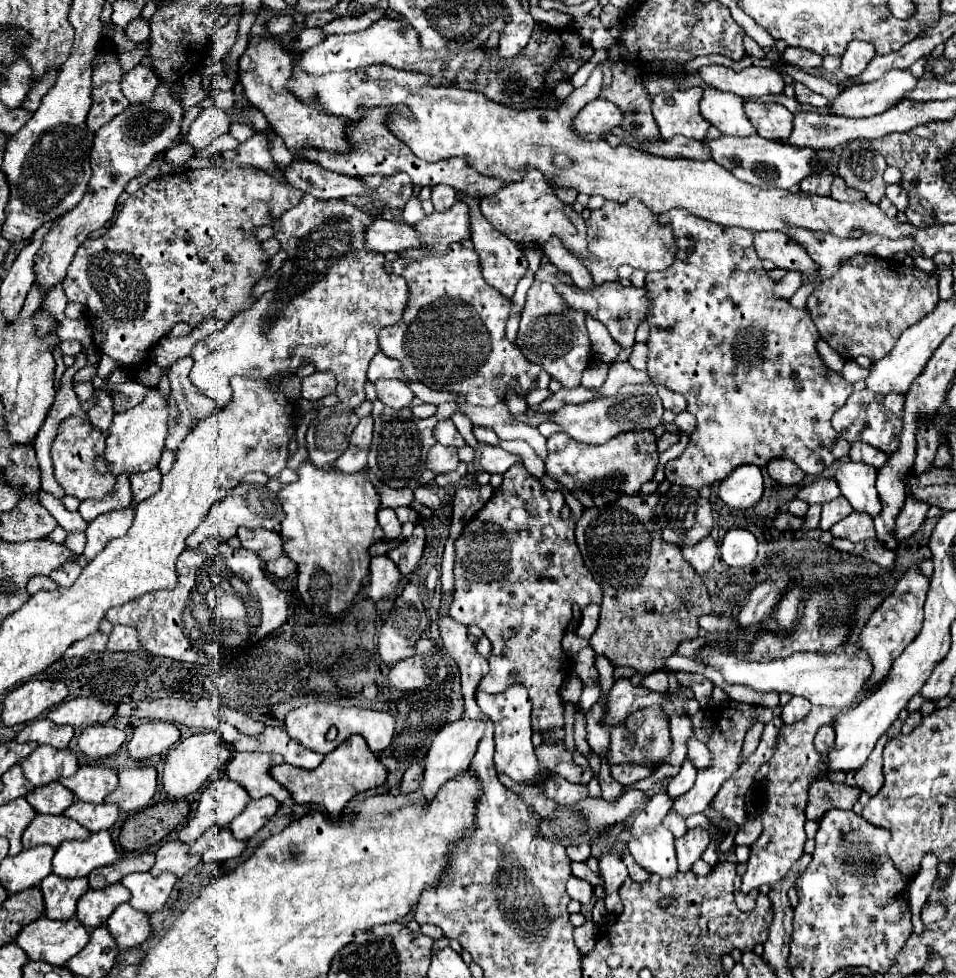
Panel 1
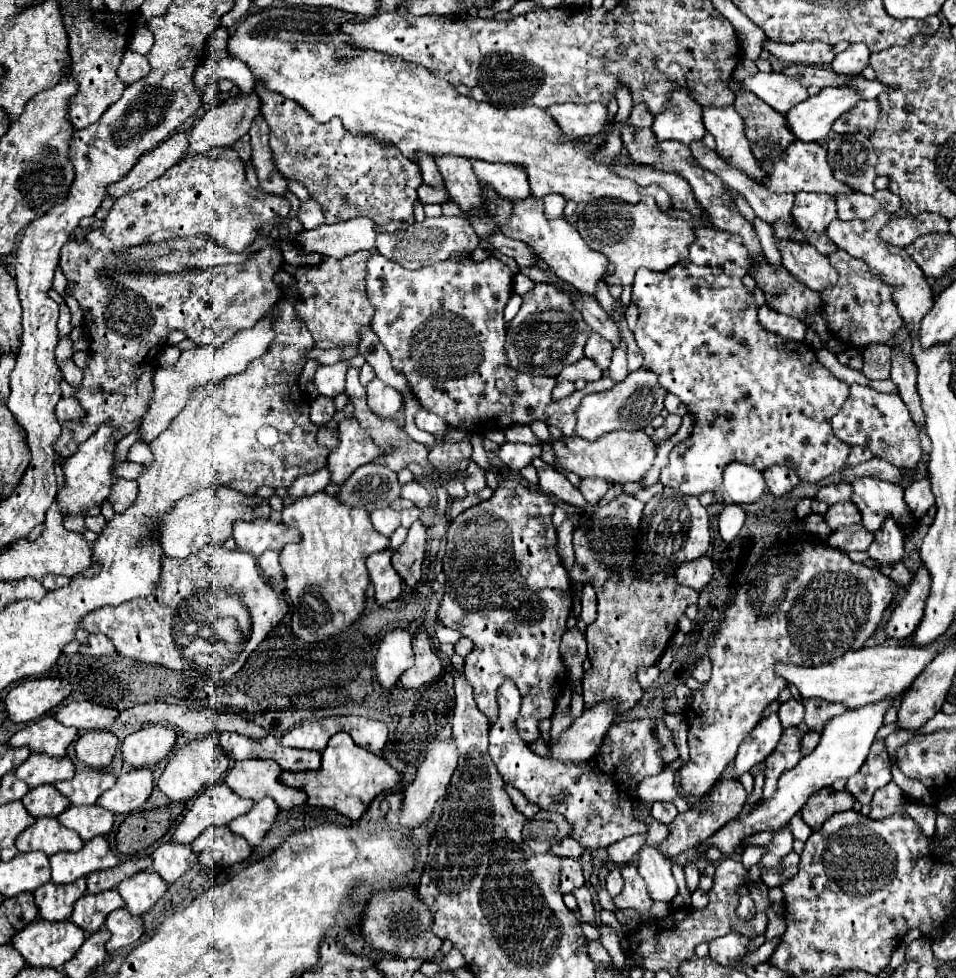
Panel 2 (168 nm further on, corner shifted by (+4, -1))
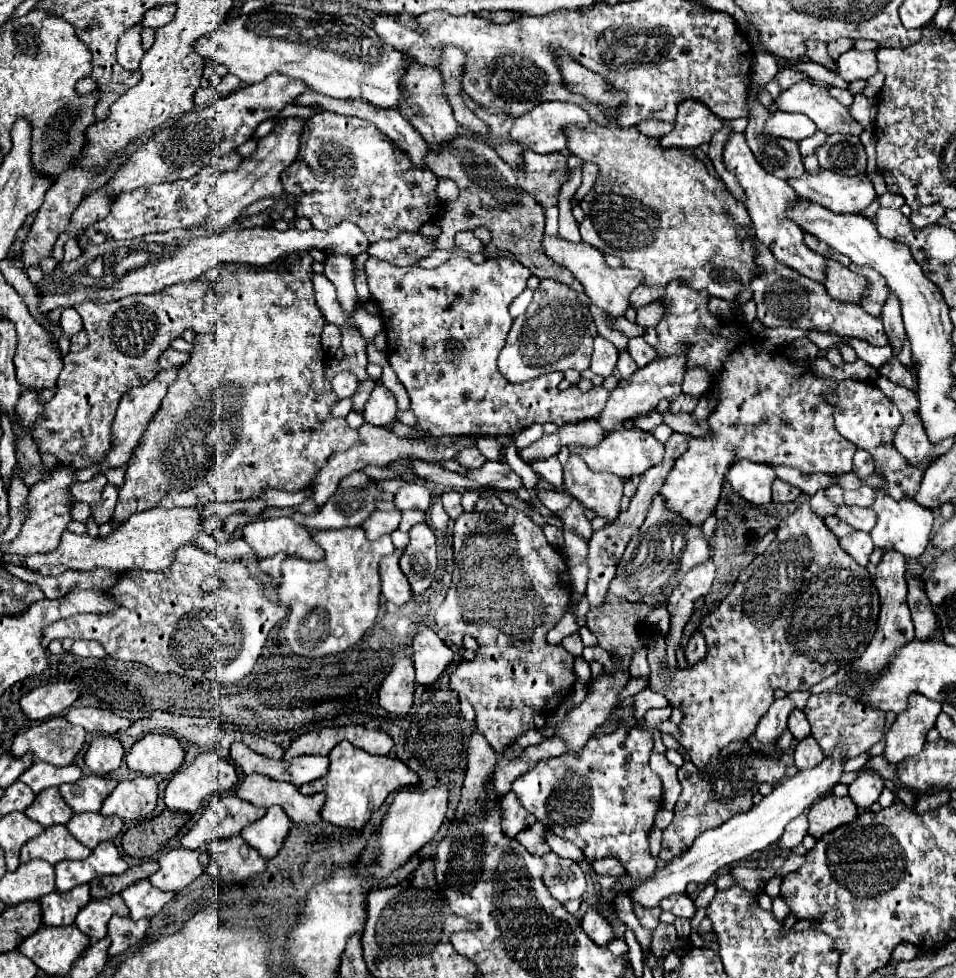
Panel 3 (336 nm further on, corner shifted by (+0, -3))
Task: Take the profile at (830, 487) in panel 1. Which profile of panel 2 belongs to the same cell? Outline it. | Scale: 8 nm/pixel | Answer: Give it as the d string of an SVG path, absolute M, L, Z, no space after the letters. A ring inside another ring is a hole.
M837 482L837 484L829 484L829 486L823 486L817 494L819 500L827 502L829 506L831 504L837 504L837 502L843 502L843 500L851 500L851 484L845 484L845 482Z

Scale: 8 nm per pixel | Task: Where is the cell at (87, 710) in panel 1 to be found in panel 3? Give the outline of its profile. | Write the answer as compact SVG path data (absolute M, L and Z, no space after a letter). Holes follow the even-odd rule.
M71 708L67 712L67 722L71 724L79 724L83 726L89 734L115 734L121 728L129 728L131 722L125 718L115 716L109 710L101 710L101 708Z

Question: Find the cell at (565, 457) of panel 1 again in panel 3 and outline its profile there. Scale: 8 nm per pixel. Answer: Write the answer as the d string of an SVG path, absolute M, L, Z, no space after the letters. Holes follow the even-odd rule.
M619 428L615 432L609 432L597 446L593 446L593 448L579 448L573 454L579 454L591 470L611 472L611 474L615 474L619 478L633 478L633 476L645 474L651 466L659 464L663 460L663 452L665 452L663 444L657 442L653 438L653 434L643 432L639 428L633 428L633 430Z

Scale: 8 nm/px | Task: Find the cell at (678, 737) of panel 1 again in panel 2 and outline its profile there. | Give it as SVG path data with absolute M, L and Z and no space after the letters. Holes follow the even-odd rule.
M506 679L499 687L497 702L499 718L489 732L489 754L505 784L515 786L529 802L541 806L541 810L563 814L571 826L569 836L581 842L583 848L599 850L631 834L647 832L647 824L637 818L637 812L651 810L651 804L643 802L635 790L643 778L663 770L659 742L653 734L653 720L619 722L607 730L607 738L595 758L581 764L563 764L537 756L519 738L515 720L521 708L521 694L512 680Z

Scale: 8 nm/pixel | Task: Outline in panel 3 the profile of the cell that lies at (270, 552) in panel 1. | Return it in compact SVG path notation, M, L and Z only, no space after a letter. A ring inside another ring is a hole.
M291 518L261 520L255 524L247 524L241 532L243 532L243 540L255 550L257 558L267 558L267 556L273 556L277 552L285 552L287 556L299 556L305 560L321 560L323 558L323 550L319 548L319 544L315 544L309 530L301 524L295 524Z

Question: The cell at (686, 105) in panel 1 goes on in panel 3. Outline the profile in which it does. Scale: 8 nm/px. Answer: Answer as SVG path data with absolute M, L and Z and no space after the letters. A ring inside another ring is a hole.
M683 100L677 106L677 118L673 122L673 130L659 138L663 148L687 148L697 150L703 142L709 142L711 136L723 128L723 120L713 112L707 112L703 104L697 100Z

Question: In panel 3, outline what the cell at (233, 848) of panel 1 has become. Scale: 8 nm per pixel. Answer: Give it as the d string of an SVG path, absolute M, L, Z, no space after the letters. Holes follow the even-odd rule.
M241 836L211 840L211 858L221 868L221 878L227 882L243 882L253 874L261 874L267 868L267 860L255 852Z

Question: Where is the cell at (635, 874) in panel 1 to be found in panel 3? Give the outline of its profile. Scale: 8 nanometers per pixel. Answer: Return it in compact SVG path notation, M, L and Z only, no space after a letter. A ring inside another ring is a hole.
M633 904L633 910L645 928L651 931L655 930L655 926L659 924L659 914L661 914L659 906L657 908L645 908L641 904Z

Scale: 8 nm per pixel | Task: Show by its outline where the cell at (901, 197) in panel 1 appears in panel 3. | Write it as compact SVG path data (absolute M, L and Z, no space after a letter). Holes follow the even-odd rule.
M885 192L883 196L879 196L879 202L881 202L881 208L901 208L905 204L903 196L891 194L891 192Z

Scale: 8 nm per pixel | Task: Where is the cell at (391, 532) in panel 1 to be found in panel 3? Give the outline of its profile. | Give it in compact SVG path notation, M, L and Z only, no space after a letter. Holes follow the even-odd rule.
M375 510L365 522L363 522L363 530L367 534L369 540L377 540L385 534L391 534L399 528L399 522L401 522L401 512L399 510L393 510L393 512L381 512L381 510Z

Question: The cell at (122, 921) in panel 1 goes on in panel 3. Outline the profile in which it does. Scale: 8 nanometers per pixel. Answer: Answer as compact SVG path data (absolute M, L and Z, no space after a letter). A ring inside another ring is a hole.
M113 916L107 924L109 938L111 938L109 954L117 956L117 954L125 952L129 946L137 944L145 936L147 926L149 926L147 918L131 920L129 916Z

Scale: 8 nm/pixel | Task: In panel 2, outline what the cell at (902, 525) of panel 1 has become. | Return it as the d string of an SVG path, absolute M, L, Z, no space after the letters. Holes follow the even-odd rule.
M921 478L905 488L905 502L911 508L911 514L915 518L921 518L933 504L935 498L931 494L931 482L929 478Z

